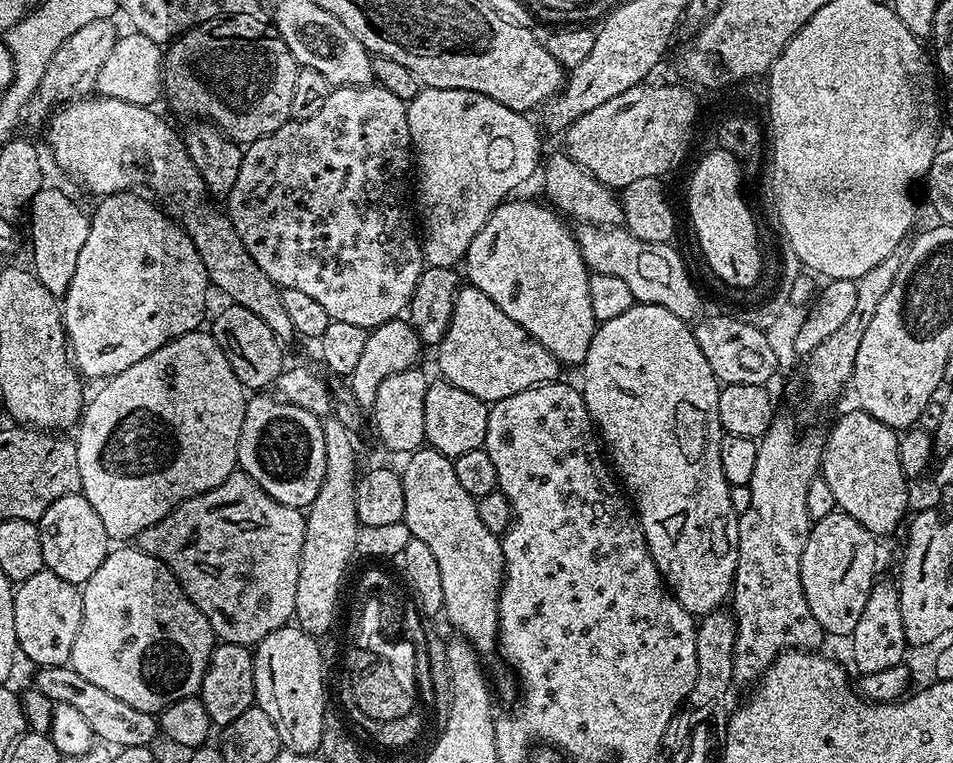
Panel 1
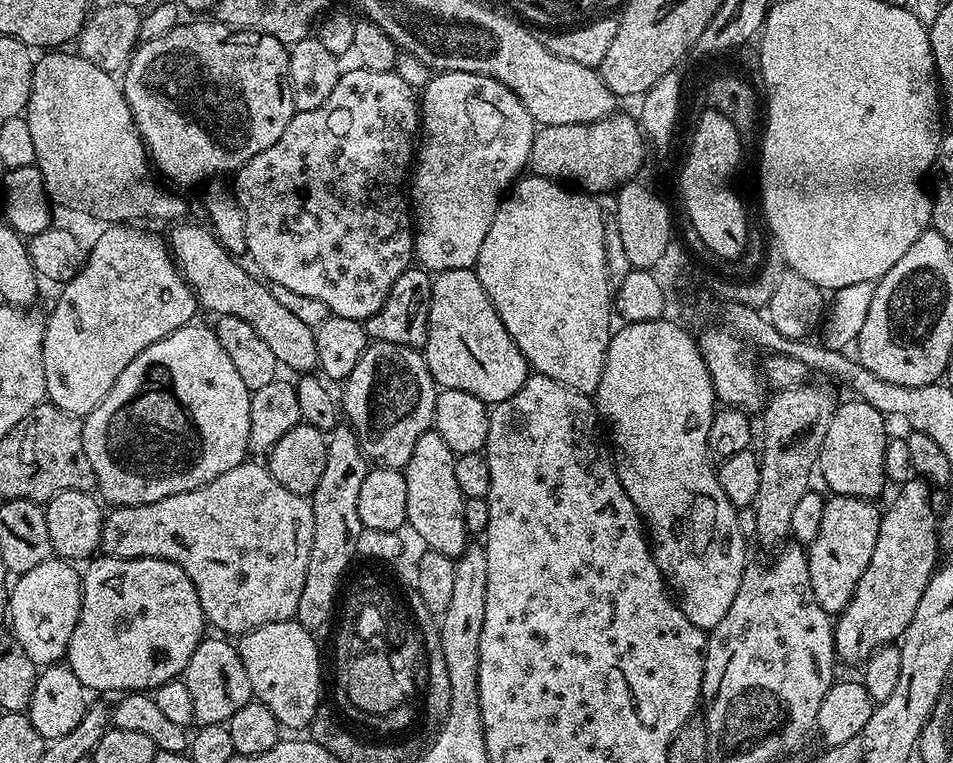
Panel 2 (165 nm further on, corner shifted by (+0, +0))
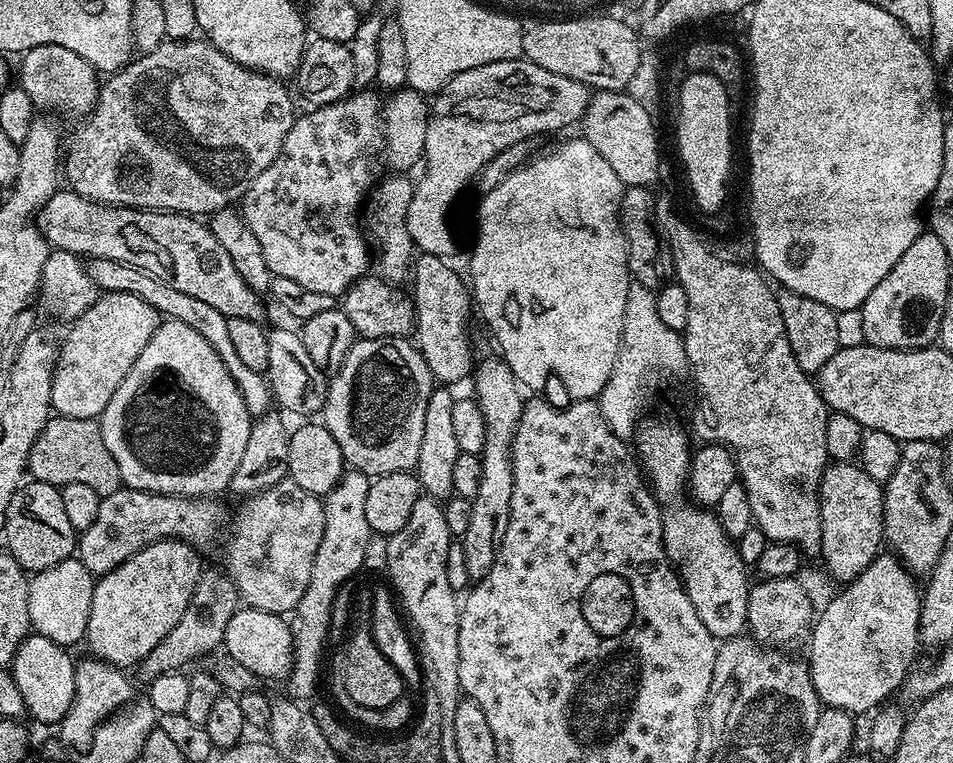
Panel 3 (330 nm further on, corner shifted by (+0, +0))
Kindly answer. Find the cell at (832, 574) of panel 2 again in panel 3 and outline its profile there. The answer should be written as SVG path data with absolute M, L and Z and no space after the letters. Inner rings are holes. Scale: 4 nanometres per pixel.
M832 462L825 468L822 478L820 479L820 521L822 522L822 542L820 543L819 555L824 556L824 564L828 567L828 572L834 579L839 582L851 582L858 578L858 574L862 574L862 570L866 570L866 566L870 566L870 562L874 562L876 557L881 555L882 545L884 544L884 490L881 484L874 482L874 478L870 478L870 474L866 474L866 470L860 468L856 462Z

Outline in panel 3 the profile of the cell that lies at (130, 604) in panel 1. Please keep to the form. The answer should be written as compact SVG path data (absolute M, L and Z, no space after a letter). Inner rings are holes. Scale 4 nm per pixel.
M159 540L153 544L147 544L138 554L126 558L126 562L118 565L114 571L107 572L94 583L94 598L90 602L90 622L86 644L92 647L91 655L95 659L104 661L105 664L139 665L141 660L178 626L178 618L186 614L190 606L190 598L196 589L202 575L200 569L201 553L184 540Z

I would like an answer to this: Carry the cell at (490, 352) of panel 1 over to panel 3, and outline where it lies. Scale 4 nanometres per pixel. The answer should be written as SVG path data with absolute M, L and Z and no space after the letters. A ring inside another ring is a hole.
M417 255L410 276L410 295L416 306L415 343L432 372L433 381L453 386L467 376L469 379L474 368L472 352L468 349L468 315L473 315L474 300L465 277L463 280L448 263L439 256Z

